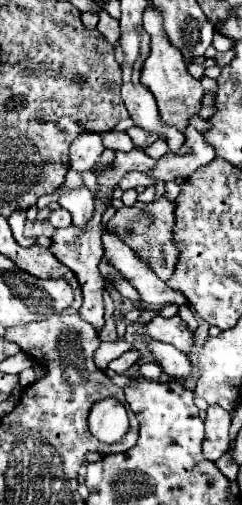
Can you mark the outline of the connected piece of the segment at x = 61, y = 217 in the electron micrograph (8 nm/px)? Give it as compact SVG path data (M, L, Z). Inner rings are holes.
M57 208L49 214L49 222L55 226L55 228L67 228L71 224L71 216L65 208Z

